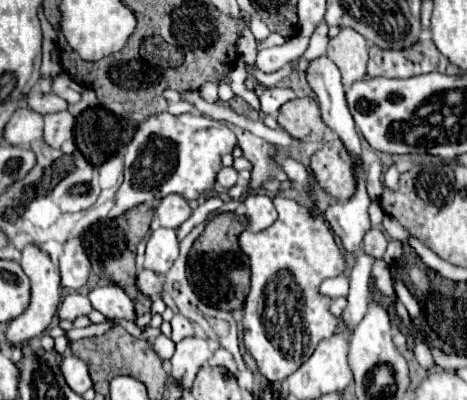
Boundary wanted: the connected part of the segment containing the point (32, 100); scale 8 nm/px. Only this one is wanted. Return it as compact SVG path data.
M34 90L26 96L28 106L32 106L32 110L36 110L38 114L52 114L52 112L62 112L66 110L66 100L60 98L58 94L50 92L50 94L42 94L40 90Z

